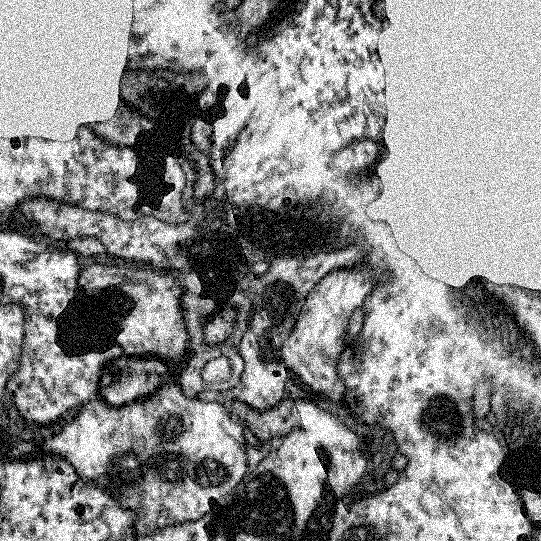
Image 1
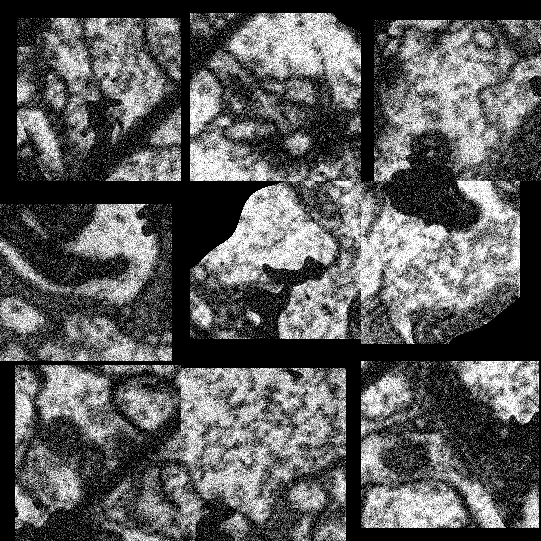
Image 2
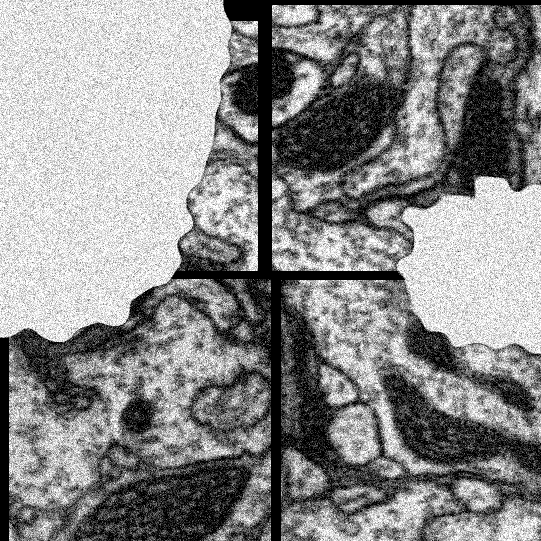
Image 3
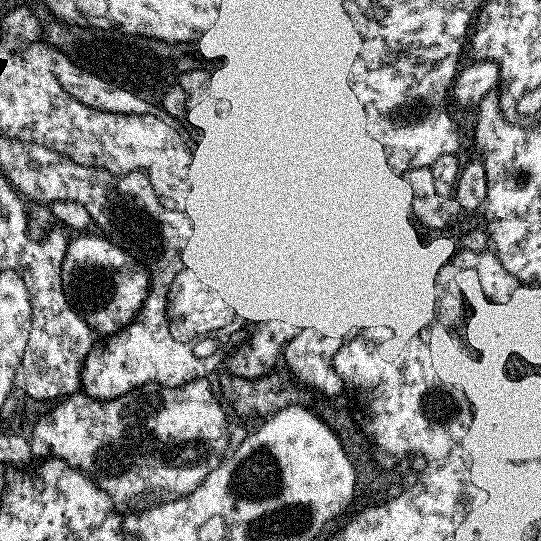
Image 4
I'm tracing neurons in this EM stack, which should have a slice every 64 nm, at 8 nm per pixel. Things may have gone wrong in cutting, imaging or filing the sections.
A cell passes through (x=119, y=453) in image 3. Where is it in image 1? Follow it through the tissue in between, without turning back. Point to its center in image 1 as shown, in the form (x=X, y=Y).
(x=483, y=396)

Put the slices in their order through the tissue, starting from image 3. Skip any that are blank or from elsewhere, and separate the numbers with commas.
3, 4, 2, 1

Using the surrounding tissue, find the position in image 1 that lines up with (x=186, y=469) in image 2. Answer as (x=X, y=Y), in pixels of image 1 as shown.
(x=365, y=138)

